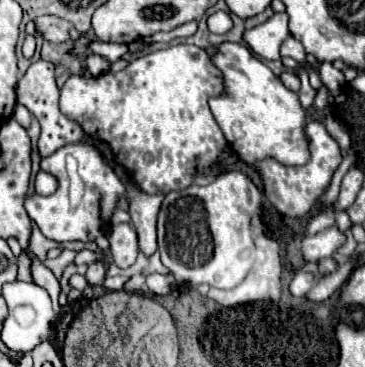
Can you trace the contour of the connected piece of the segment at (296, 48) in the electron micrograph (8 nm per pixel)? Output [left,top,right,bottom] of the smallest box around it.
[280,36,306,62]

